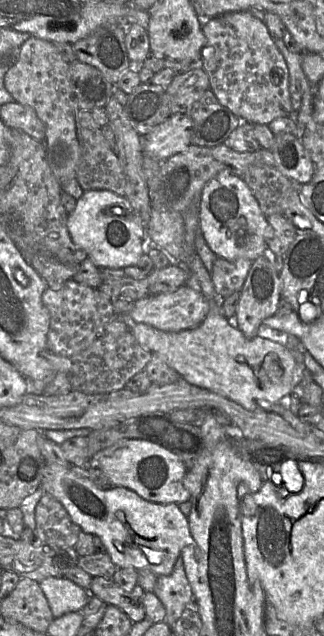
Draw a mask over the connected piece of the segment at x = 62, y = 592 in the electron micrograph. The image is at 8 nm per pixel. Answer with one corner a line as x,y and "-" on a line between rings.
49,577
39,582
53,617
81,612
89,601
88,590
63,577

